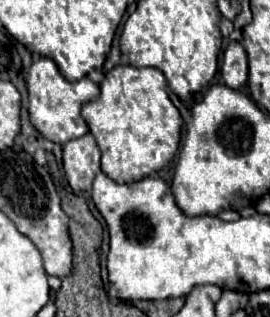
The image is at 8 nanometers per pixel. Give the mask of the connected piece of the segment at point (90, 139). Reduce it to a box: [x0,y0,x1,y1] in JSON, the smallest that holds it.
[64,134,100,192]

